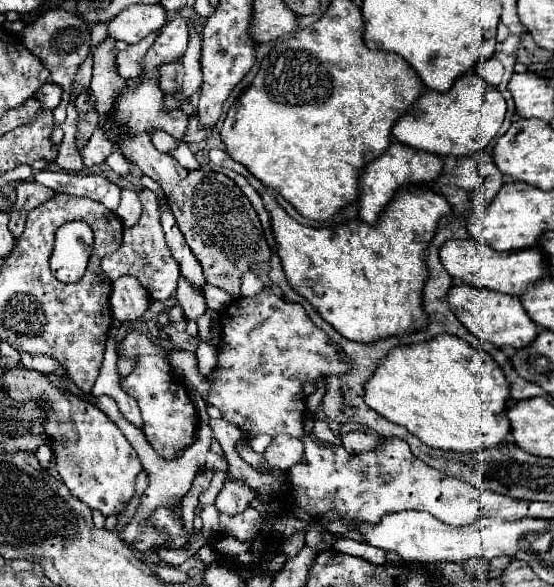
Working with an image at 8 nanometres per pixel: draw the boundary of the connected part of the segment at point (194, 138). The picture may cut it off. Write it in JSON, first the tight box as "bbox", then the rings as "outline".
{"bbox":[184,116,208,144],"outline":[[[190,116],[188,118],[188,128],[186,128],[186,134],[184,134],[184,142],[186,144],[198,144],[202,140],[208,138],[208,132],[206,130],[200,130],[198,128],[198,122],[196,122],[196,116]]]}

